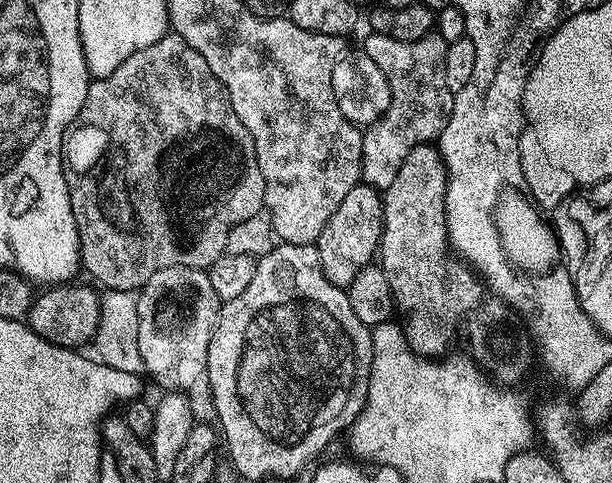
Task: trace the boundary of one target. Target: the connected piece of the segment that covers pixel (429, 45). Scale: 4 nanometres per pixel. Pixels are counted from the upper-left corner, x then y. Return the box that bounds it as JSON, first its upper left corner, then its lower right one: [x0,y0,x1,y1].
[361,33,454,189]

